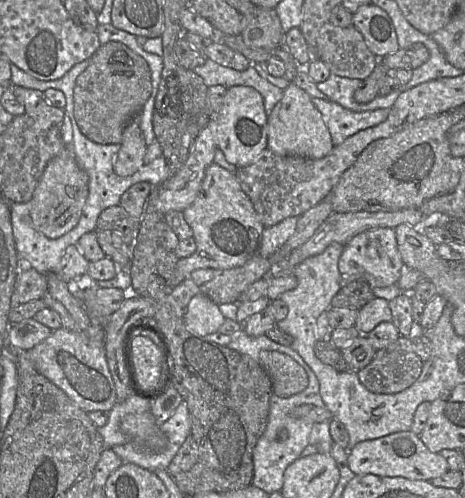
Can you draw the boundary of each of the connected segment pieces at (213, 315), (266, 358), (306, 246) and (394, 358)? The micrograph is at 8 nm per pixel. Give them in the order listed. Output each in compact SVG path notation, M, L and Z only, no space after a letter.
M202 293L190 300L183 316L186 329L198 336L218 332L224 321L219 305Z
M263 350L259 354L259 364L271 380L273 394L280 398L299 394L308 386L303 367L286 354Z
M400 209L395 211L377 211L377 212L332 212L316 229L313 235L303 245L293 250L292 253L280 262L279 266L273 266L271 269L271 275L282 276L290 275L294 267L300 264L305 259L322 253L331 243L340 243L345 245L357 234L382 227L395 228L400 224L408 224L415 226L419 224L423 219L422 212L416 209Z
M400 336L387 347L376 351L370 364L357 371L357 376L365 388L373 393L396 394L410 387L418 379L422 366L423 361L413 350L411 339Z

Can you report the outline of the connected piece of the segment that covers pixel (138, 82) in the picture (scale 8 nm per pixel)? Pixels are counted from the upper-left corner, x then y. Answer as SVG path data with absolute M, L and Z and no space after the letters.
M107 42L99 46L89 59L88 67L77 77L73 91L72 114L66 113L70 118L73 130L72 144L75 141L90 139L91 135L86 133L97 132L109 137L108 140L99 142L120 142L126 124L136 116L140 115L144 104L148 100L152 90L151 71L147 62L126 45L120 42Z

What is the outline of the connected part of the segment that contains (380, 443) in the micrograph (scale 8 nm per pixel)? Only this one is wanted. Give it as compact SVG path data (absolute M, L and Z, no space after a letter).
M411 430L395 432L380 438L357 443L349 450L347 463L355 475L373 474L429 482L449 471L446 459L440 453L432 453L424 445L420 437Z

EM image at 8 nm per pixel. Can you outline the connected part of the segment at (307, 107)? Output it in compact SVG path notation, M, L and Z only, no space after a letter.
M294 83L284 89L282 98L267 117L267 149L282 156L319 159L334 147L322 115L311 102L311 96Z

